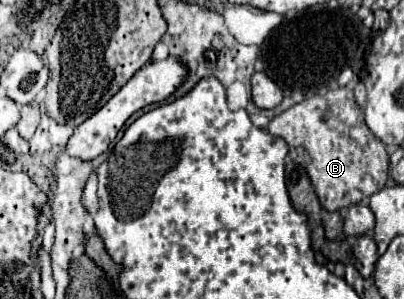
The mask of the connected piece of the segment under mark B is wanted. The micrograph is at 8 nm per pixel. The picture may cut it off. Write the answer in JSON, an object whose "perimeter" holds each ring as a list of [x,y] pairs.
{"perimeter":[[[350,86],[338,88],[336,92],[328,90],[326,96],[316,94],[294,104],[270,120],[268,132],[286,140],[290,158],[308,172],[318,200],[328,212],[370,198],[388,180],[388,154],[384,144],[368,128],[364,130],[364,112],[356,104]]]}

